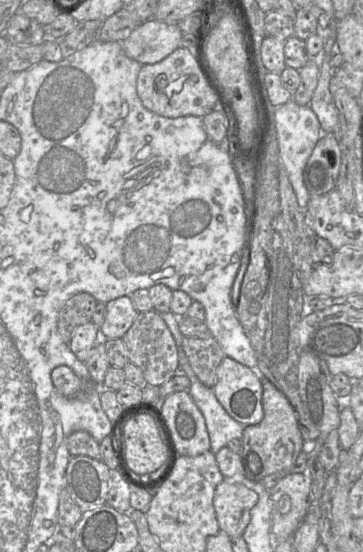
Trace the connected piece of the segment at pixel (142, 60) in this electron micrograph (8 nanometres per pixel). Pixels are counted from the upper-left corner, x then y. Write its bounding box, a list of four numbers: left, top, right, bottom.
[121,18,182,65]

